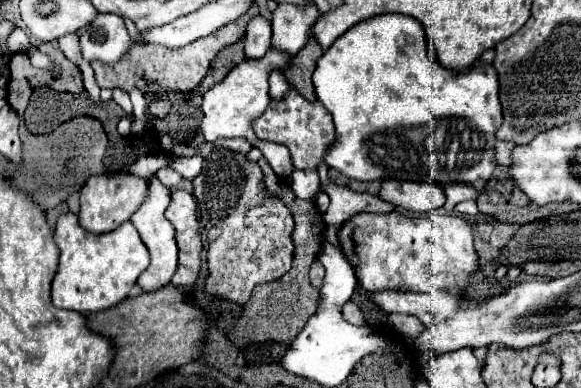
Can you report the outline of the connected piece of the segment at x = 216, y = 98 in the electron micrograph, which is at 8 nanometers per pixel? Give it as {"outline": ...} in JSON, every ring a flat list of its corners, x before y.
{"outline":[[268,51,258,61,242,61,210,91,202,97,202,113,204,119,200,123,200,133,206,141,214,143,218,139,234,139,234,137,246,137,248,141,256,141,252,133,252,119,260,117,260,113,268,107,268,73,272,69,286,69,288,67,288,55,280,51]]}

